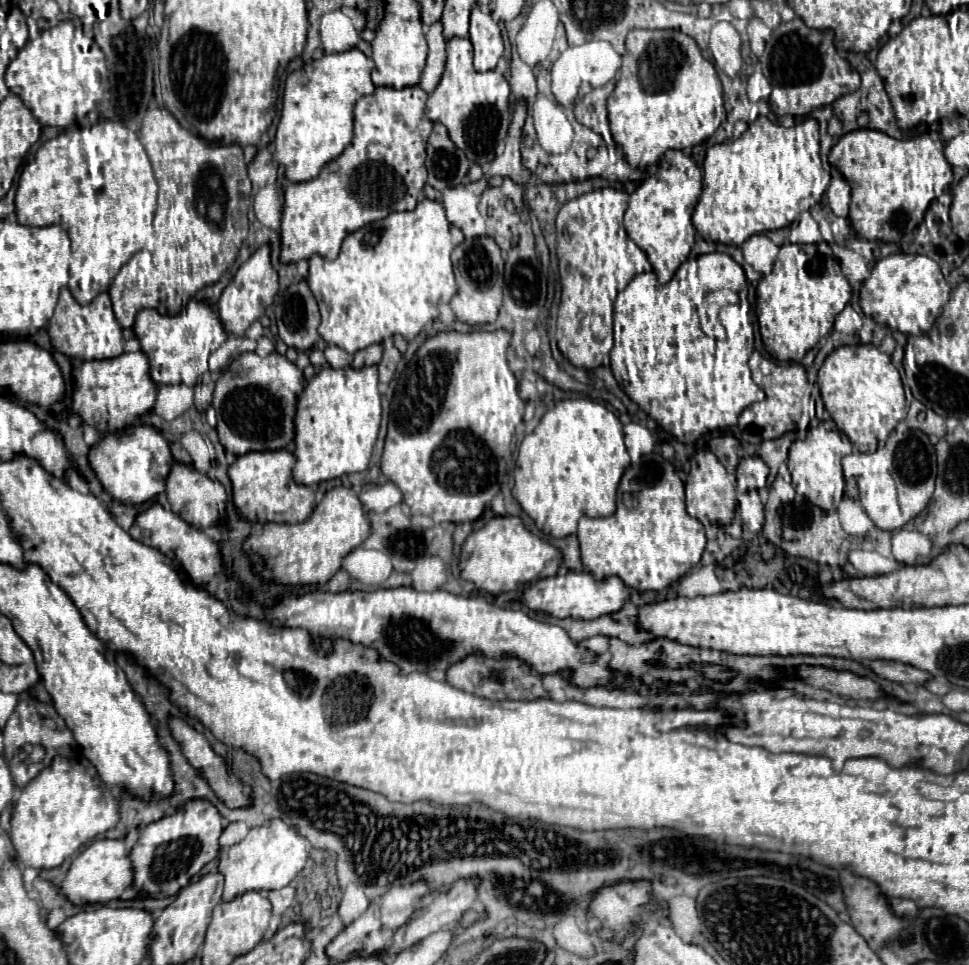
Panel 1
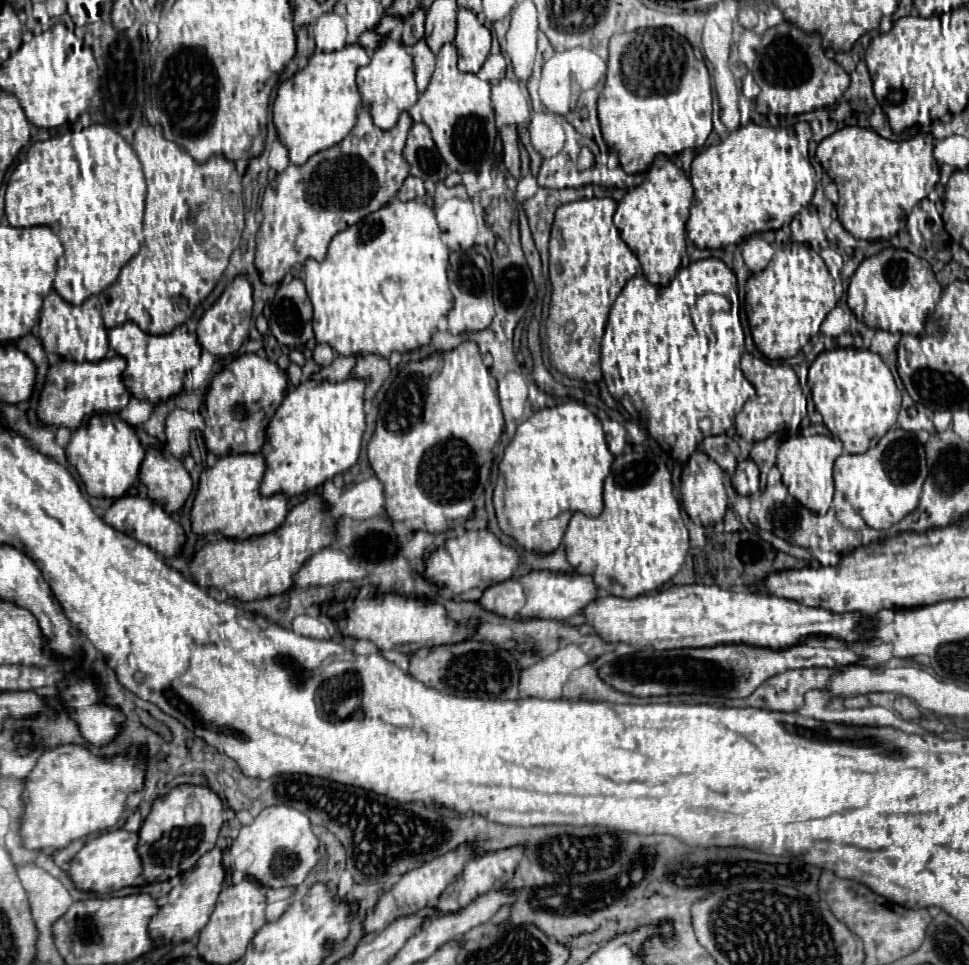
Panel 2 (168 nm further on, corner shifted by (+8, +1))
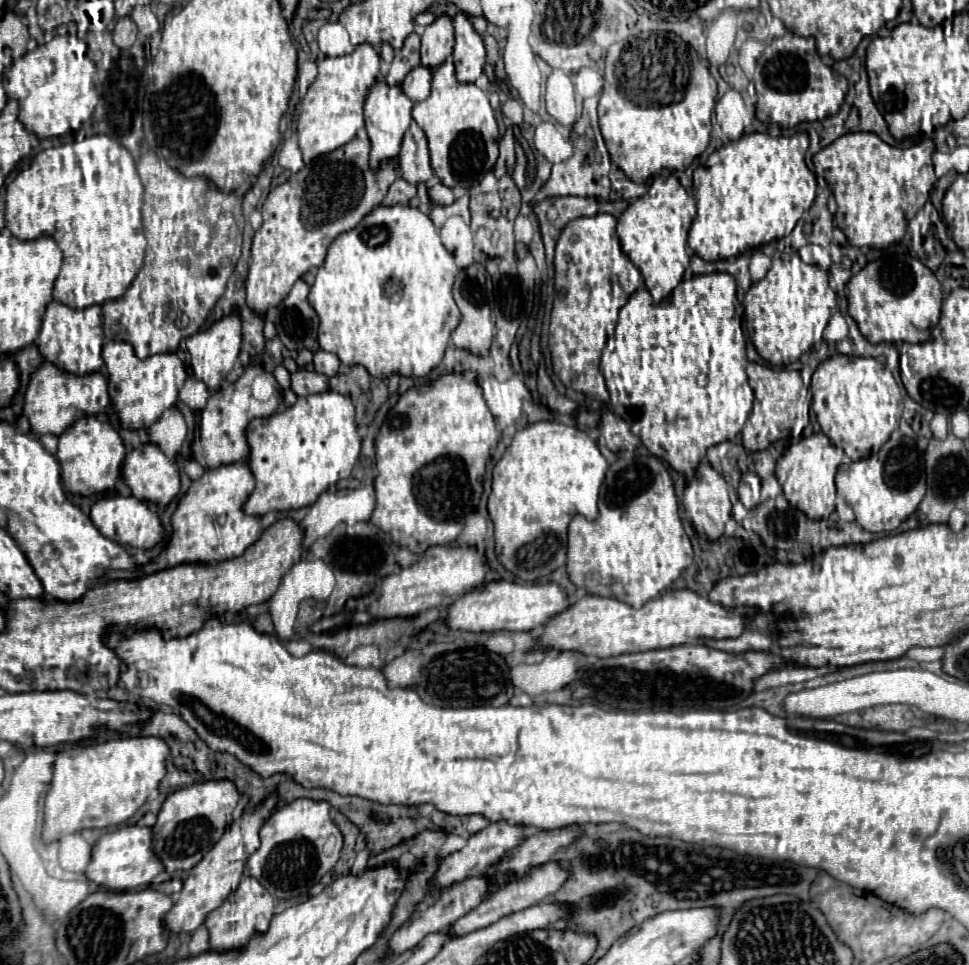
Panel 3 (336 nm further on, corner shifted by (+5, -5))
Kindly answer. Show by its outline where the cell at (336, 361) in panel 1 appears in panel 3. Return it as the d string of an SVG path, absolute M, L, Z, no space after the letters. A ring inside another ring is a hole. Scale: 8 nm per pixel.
M319 349L319 351L313 355L313 365L315 365L315 371L317 371L317 373L323 373L323 375L333 377L333 375L337 373L341 361L339 361L339 357L337 357L335 353L327 353L327 351L321 351L321 349Z

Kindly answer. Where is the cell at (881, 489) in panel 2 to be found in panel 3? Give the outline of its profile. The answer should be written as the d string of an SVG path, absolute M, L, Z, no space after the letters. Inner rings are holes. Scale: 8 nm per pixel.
M895 431L877 455L839 465L835 485L837 493L841 493L853 509L855 521L865 531L893 531L917 511L925 497L925 461L915 445L915 439Z

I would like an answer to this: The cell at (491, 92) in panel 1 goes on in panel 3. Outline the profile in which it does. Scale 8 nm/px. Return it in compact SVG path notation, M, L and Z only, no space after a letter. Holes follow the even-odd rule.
M451 59L443 61L439 67L433 69L435 77L431 83L431 95L425 101L415 103L413 107L413 119L417 125L427 133L429 149L431 149L431 167L435 169L435 175L441 179L443 185L451 187L473 187L477 185L485 173L489 173L497 161L497 141L499 141L499 129L495 121L495 113L489 105L489 97L483 89L479 89L475 83L461 83L455 77L455 65Z

